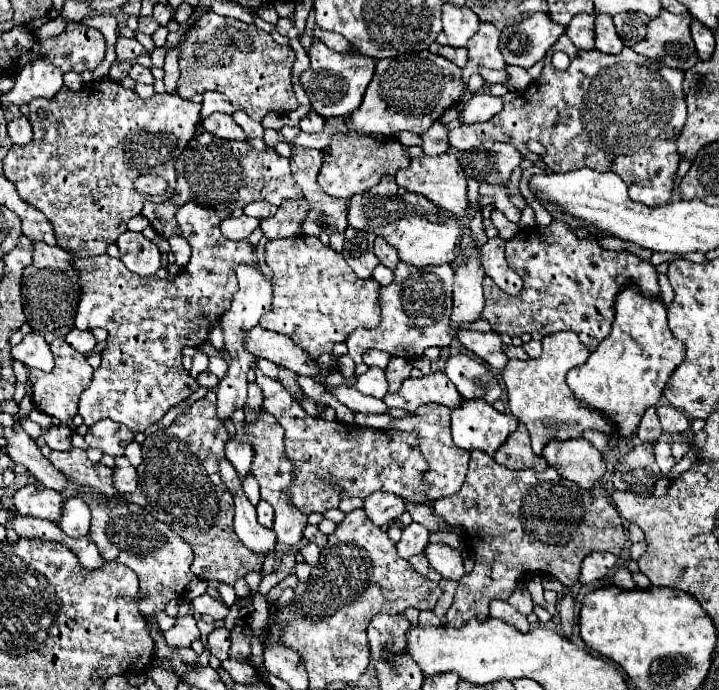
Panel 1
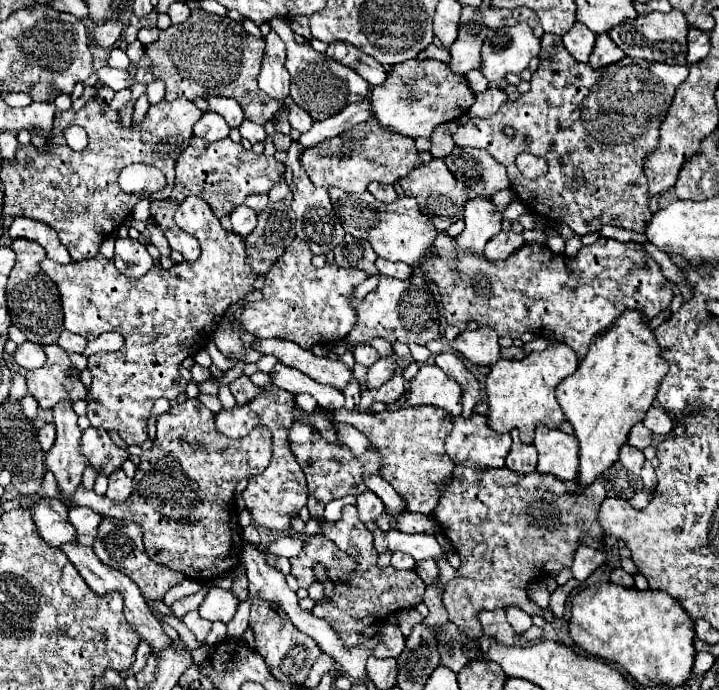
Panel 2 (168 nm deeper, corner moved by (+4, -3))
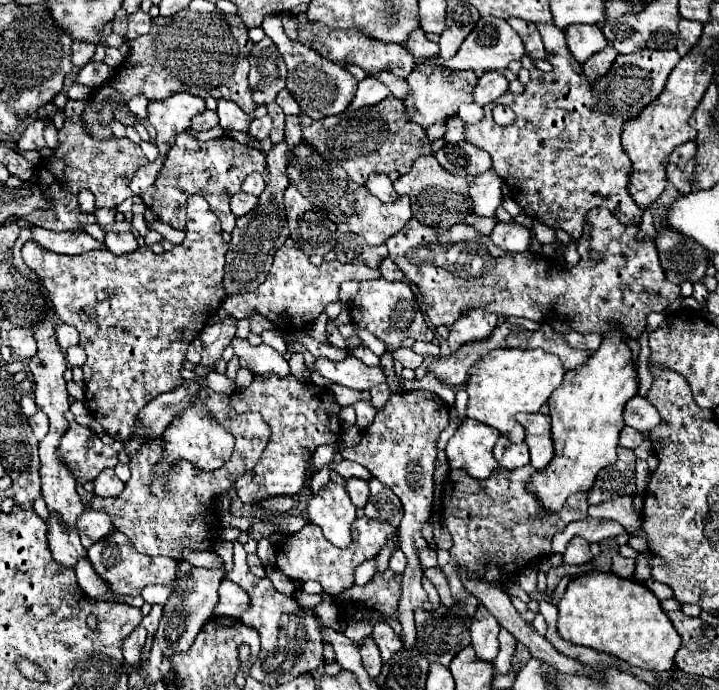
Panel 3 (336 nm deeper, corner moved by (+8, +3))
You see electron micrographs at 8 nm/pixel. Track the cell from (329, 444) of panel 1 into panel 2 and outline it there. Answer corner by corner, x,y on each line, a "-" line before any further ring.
294,423
288,431
288,443
290,449
298,461
298,465
302,467
306,481
308,481
308,511
312,519
322,519
324,507
326,503
330,503
332,499
340,499
344,495
362,495
364,491
368,491
366,483
364,483
364,475
378,475
380,473
380,453
376,447
368,447
366,453
362,457
354,457
352,449
340,441
326,441
320,431
316,431
316,427
308,425
308,423

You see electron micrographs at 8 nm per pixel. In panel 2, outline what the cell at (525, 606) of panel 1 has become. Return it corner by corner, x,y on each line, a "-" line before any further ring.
506,607
506,615
508,615
510,625
518,631
518,635
520,635
520,633
524,633
526,629
530,629
530,627
532,627
532,617
530,617
528,613
520,611
518,607

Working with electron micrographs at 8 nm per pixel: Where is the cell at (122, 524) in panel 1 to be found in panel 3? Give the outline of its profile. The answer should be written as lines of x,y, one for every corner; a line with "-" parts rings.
120,531
112,533
112,537
104,537
104,541
98,541
96,545
92,545
88,549
88,561
92,563
98,577
102,577
114,593
132,595
132,597
140,595
140,591
150,583
170,583
170,581
174,581
176,567
178,567
176,559
140,555
134,549
134,545
128,541
128,537
124,537
124,533
120,533

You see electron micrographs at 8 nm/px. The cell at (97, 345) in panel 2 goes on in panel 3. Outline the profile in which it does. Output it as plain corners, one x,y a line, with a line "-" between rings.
76,345
76,347
66,351
66,359
68,359
70,367
82,367
84,361
86,361
86,353
84,353
84,349
80,345

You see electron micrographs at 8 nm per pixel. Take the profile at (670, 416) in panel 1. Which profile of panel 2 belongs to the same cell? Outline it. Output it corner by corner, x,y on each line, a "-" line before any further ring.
650,407
646,417
644,417
644,423
656,435
668,435
668,433
674,431
674,425
676,425
672,421
672,417
664,409
660,409
660,407

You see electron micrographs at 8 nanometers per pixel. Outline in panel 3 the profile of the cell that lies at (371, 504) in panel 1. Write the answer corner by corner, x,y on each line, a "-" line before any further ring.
346,479
346,489
356,507
364,507
368,501
368,483
364,479

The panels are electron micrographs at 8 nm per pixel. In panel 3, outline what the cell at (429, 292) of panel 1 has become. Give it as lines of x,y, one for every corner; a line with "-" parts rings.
386,279
362,281
360,291
356,293
356,297
350,305
350,315
358,327
368,329
372,335
376,335
380,341
384,341
386,351
398,349
400,343
408,337
414,341
432,341
434,339
434,333
428,329
424,315
418,307
416,295
412,293
410,285
404,281
400,281
400,283
392,283

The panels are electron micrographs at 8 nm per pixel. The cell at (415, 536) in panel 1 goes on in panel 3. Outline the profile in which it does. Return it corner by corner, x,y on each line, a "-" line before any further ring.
394,551
392,557
390,557
388,569
394,571
394,573
404,573
404,569
406,569
406,555
400,553
400,551

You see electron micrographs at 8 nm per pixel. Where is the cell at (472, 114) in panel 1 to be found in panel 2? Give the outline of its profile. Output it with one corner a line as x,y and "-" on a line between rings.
496,87
486,89
486,91
482,91
482,93
476,95
476,101
468,109
468,113
470,113
470,117
480,117
480,119
492,117
506,99
508,97
506,97
506,93
502,89
496,89

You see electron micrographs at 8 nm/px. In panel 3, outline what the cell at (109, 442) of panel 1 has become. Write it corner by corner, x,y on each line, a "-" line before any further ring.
70,423
58,445
60,461
72,471
76,483
94,481
96,475
108,467
116,467
118,453
102,443
102,439
88,427

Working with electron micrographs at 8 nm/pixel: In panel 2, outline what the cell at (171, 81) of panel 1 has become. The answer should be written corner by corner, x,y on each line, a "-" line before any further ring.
154,79
148,89
146,89
146,95
148,95
148,101
150,103
158,103
164,99
164,93
166,93
166,83
162,79

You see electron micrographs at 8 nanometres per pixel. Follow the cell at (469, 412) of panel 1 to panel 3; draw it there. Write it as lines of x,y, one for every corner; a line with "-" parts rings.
464,419
446,445
450,469
462,469
476,479
490,477
490,473
498,467
496,459
492,457
492,447
496,445
498,437
500,433
496,433
496,429

